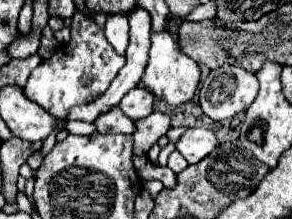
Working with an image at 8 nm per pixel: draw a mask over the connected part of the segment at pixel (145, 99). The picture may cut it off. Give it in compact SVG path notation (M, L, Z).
M132 89L126 97L122 97L120 109L134 121L148 117L154 111L154 95L146 89Z

